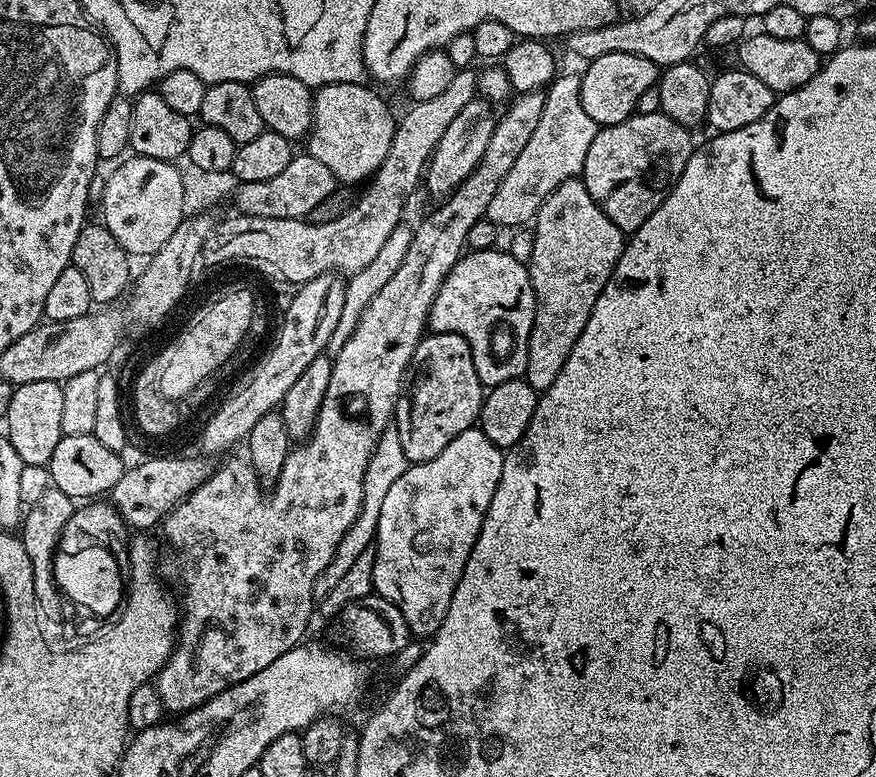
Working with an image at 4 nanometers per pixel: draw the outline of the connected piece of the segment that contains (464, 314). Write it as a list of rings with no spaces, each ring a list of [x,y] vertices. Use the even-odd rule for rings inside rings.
[[[496,248],[471,252],[461,256],[450,274],[446,274],[428,311],[428,328],[432,332],[453,332],[466,338],[480,383],[490,389],[524,375],[536,295],[523,259],[515,260],[510,253]]]

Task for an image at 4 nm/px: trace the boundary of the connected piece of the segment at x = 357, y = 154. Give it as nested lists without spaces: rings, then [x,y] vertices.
[[[367,83],[323,84],[315,89],[312,98],[312,131],[306,137],[307,155],[318,158],[344,186],[356,186],[359,180],[367,181],[375,176],[386,154],[390,154],[390,142],[394,142],[397,117],[392,117],[387,102],[368,87]]]

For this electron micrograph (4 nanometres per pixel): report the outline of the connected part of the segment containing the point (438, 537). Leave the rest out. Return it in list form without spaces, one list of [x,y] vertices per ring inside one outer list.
[[[473,426],[462,430],[462,434],[458,434],[458,438],[454,438],[454,442],[450,442],[450,446],[446,446],[446,450],[442,450],[442,454],[438,454],[438,458],[430,458],[430,462],[411,465],[402,474],[402,478],[398,478],[398,482],[394,482],[394,486],[390,486],[390,491],[382,502],[382,514],[378,514],[374,541],[376,557],[372,560],[372,584],[376,587],[373,588],[375,595],[394,602],[394,606],[398,606],[398,610],[402,610],[402,618],[406,618],[406,626],[410,626],[413,637],[431,638],[438,630],[438,626],[442,626],[442,622],[446,618],[446,610],[450,610],[450,598],[454,598],[458,578],[462,578],[462,570],[466,570],[470,550],[474,550],[474,542],[478,542],[478,534],[482,530],[486,510],[490,510],[490,498],[494,498],[494,490],[498,490],[498,478],[502,478],[503,461],[504,452],[494,442],[490,442],[490,438],[486,438],[486,434],[481,428]]]

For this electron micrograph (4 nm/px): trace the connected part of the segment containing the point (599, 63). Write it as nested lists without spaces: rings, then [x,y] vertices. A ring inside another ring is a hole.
[[[602,54],[602,58],[587,61],[581,80],[582,107],[599,126],[622,122],[636,112],[638,98],[658,80],[658,66],[650,58],[638,54]]]

